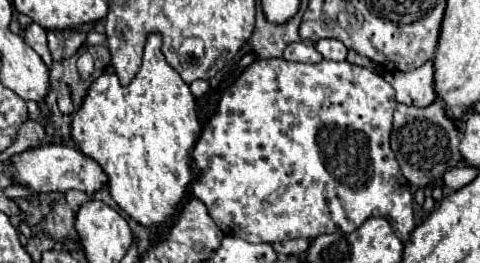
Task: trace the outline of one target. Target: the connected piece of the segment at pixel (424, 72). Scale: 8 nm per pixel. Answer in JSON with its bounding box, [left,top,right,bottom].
[384,60,438,106]

